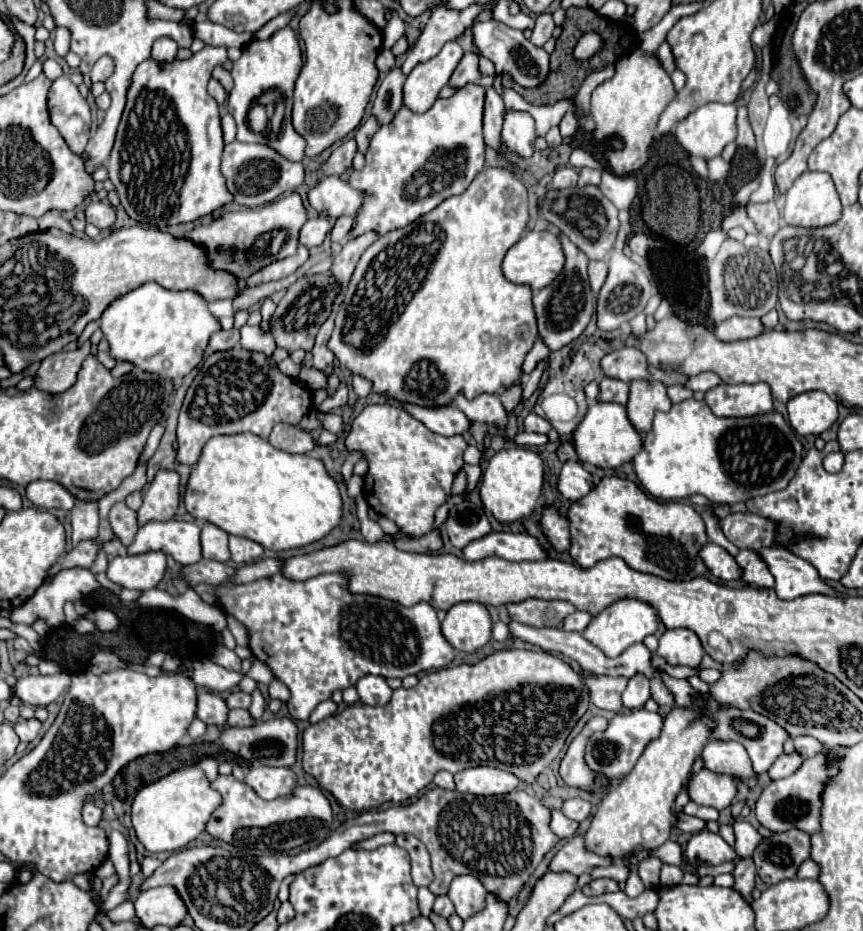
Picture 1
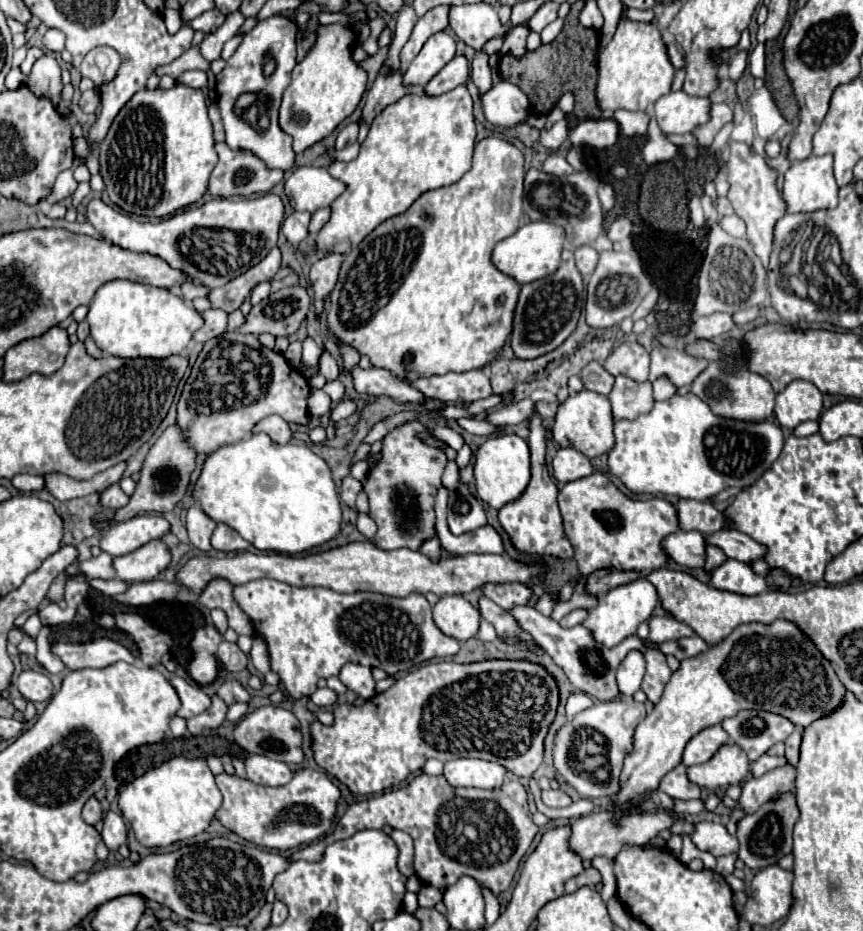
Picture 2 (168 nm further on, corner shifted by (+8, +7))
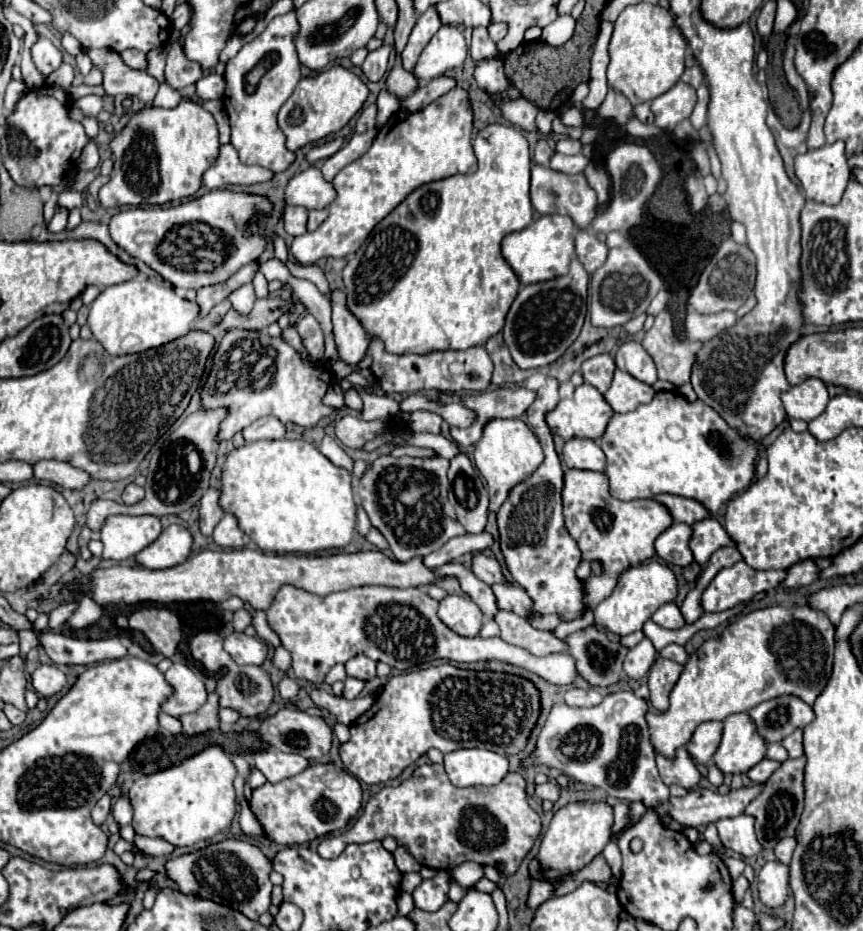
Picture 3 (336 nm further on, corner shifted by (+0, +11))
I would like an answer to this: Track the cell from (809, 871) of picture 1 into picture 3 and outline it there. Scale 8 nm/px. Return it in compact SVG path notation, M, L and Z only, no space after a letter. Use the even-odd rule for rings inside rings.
M784 837L784 839L780 839L780 841L776 843L776 847L774 847L774 853L776 853L778 861L784 863L784 865L788 865L788 861L792 859L792 849L794 849L794 847L796 847L796 839L794 839L794 837Z

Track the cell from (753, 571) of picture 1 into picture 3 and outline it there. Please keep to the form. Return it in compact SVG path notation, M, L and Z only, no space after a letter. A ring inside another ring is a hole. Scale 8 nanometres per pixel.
M744 561L732 567L720 569L710 585L702 591L700 605L704 613L716 613L732 609L740 603L750 601L762 591L776 589L786 577L786 571L760 571L756 573Z

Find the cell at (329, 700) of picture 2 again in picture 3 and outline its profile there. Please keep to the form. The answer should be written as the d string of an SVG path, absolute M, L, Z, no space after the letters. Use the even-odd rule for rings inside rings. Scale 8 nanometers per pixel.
M348 677L346 681L344 681L344 697L346 699L356 699L358 695L360 695L360 691L364 689L364 685L366 685L366 681L360 681L360 679L354 679L354 677Z

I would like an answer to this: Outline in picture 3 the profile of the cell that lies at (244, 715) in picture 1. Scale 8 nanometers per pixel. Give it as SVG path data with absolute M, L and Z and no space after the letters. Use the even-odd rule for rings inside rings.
M208 693L208 701L190 715L178 717L182 723L182 731L186 735L200 735L204 731L218 729L218 697L216 693Z

